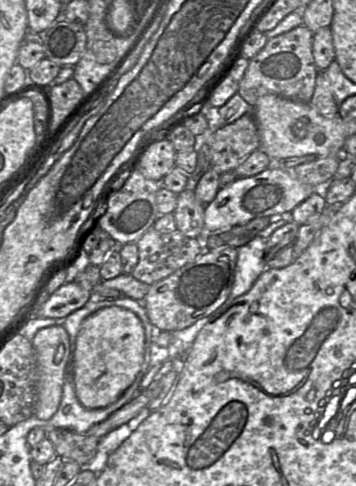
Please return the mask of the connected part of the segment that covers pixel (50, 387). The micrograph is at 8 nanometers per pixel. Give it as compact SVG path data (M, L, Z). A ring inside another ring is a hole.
M63 326L45 327L36 333L32 345L37 364L37 403L34 416L41 420L49 420L58 410L62 398L70 354L69 334Z

